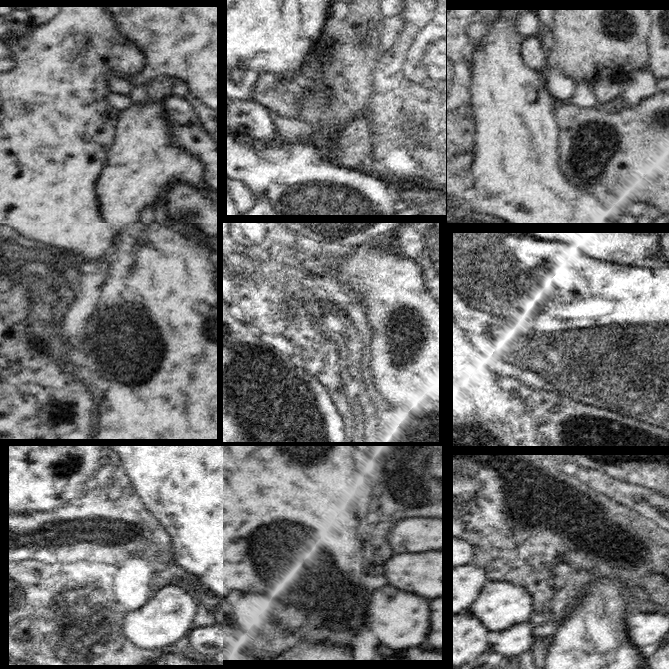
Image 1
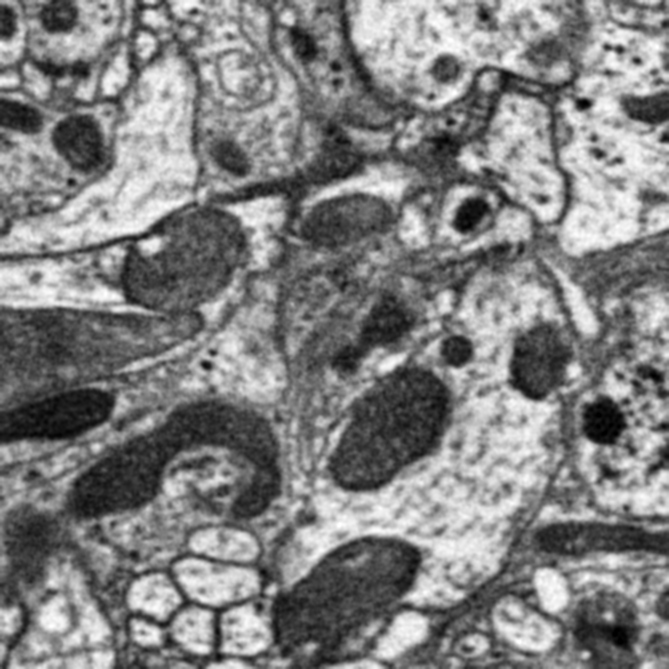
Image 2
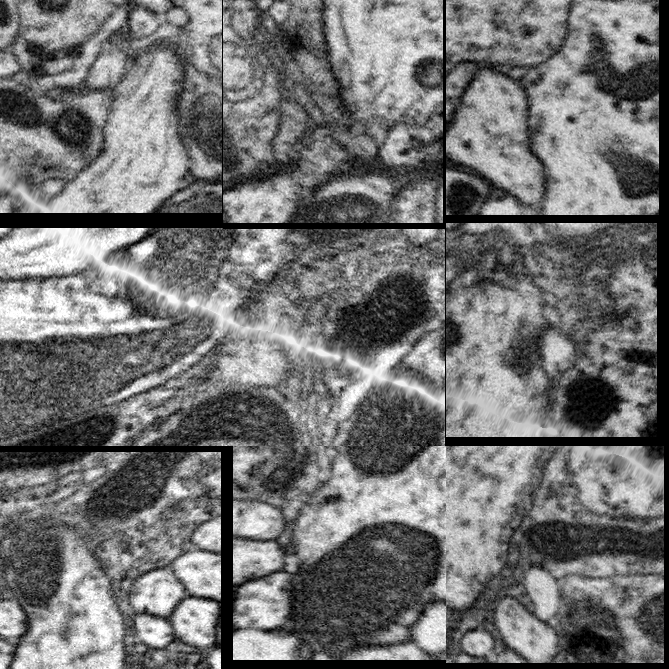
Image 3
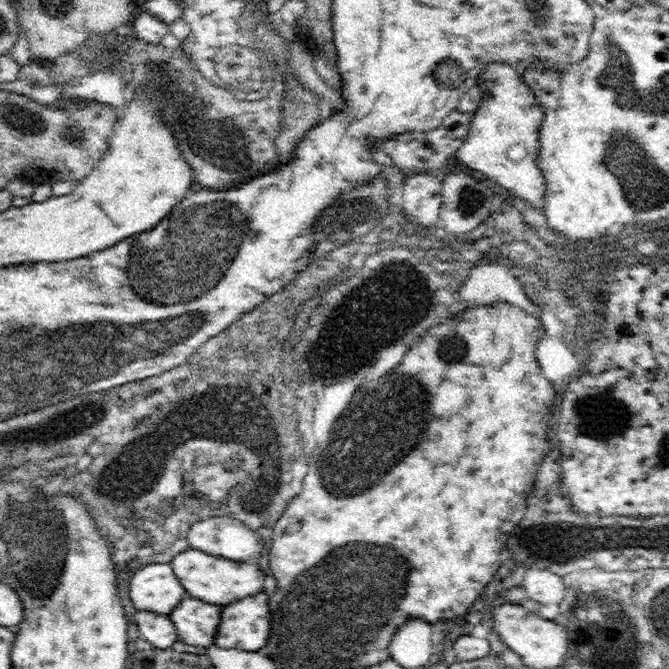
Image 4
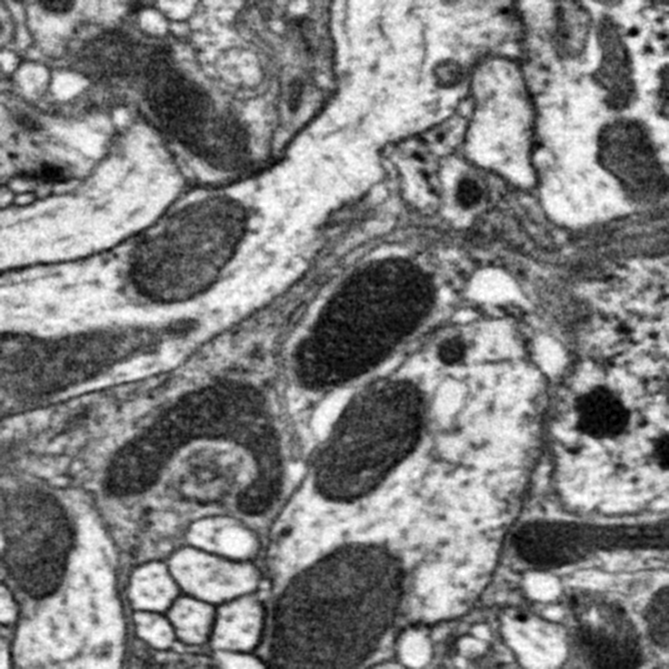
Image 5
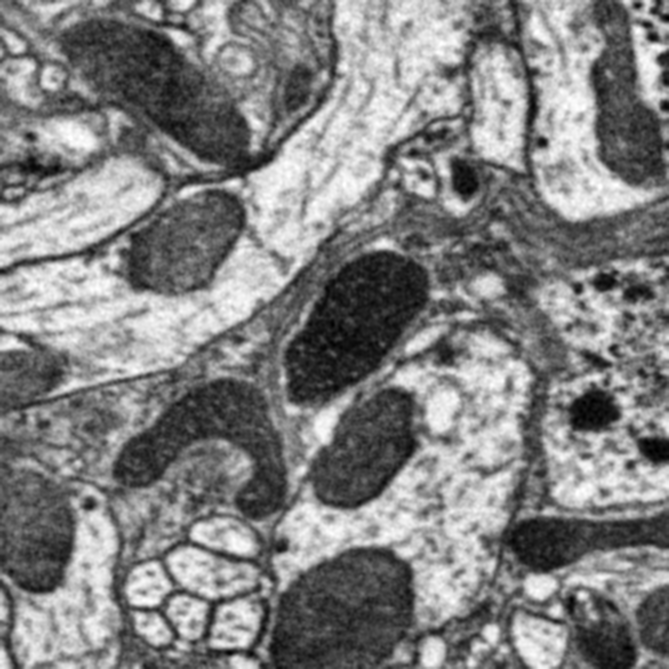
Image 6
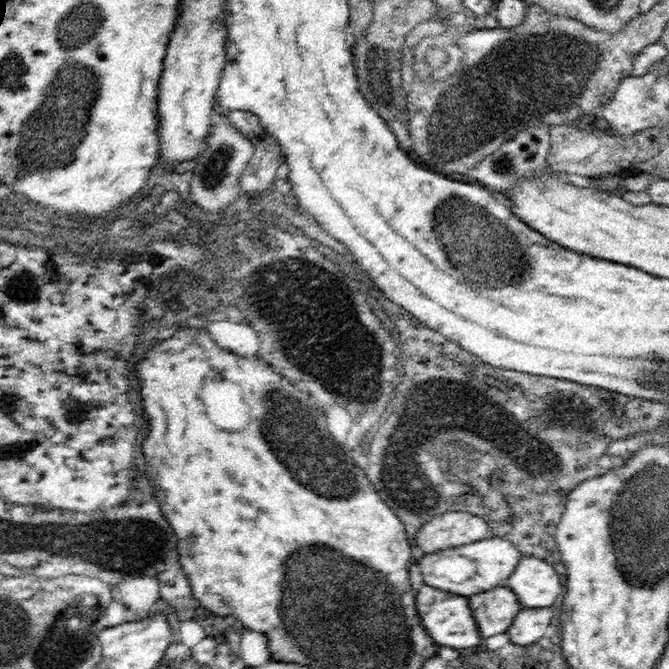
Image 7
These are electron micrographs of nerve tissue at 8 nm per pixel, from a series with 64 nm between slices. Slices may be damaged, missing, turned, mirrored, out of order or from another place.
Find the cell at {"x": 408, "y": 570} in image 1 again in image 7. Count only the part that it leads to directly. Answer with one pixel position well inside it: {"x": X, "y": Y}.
{"x": 460, "y": 571}

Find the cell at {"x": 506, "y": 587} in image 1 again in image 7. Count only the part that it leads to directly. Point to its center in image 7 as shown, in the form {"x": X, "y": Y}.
{"x": 534, "y": 584}

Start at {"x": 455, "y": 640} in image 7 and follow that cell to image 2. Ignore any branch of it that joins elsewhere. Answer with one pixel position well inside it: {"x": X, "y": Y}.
{"x": 247, "y": 630}

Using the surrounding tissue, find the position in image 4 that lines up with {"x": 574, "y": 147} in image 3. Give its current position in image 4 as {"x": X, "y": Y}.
{"x": 587, "y": 162}

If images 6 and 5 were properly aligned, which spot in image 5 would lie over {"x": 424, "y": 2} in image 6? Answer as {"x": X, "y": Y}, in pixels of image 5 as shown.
{"x": 420, "y": 0}

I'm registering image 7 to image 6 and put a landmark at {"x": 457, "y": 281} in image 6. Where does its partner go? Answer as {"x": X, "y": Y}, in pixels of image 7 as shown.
{"x": 207, "y": 283}

